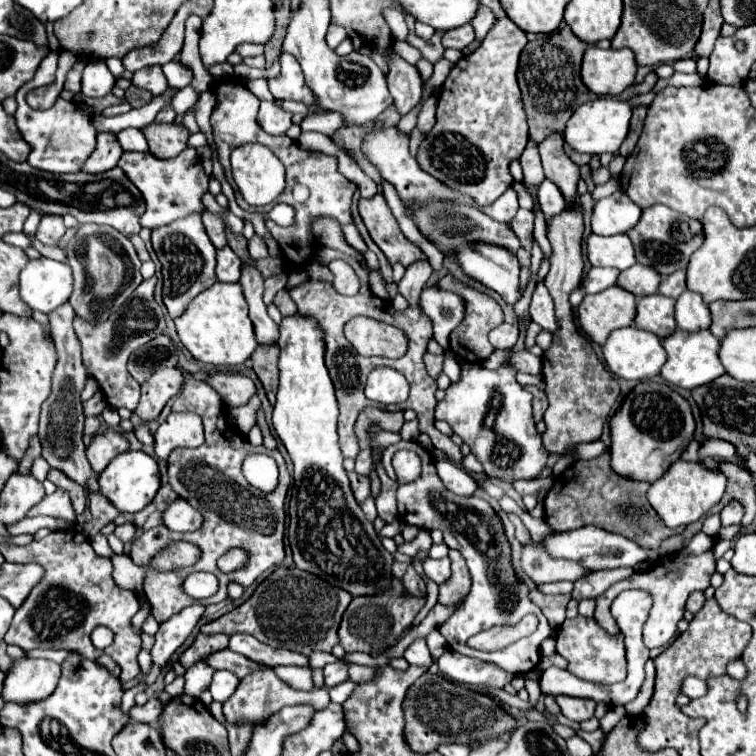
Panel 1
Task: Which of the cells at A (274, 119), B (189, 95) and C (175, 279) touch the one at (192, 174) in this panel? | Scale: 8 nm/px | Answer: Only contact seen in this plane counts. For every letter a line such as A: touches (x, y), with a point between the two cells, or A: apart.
A: apart
B: apart
C: touches (176, 219)

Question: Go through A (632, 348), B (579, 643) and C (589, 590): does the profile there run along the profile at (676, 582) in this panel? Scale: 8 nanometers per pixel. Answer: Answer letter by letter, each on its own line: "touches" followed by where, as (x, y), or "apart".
A: apart
B: touches (604, 628)
C: touches (614, 583)

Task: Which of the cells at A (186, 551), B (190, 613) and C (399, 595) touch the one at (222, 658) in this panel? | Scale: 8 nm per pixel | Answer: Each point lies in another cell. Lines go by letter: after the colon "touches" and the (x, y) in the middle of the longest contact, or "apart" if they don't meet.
A: apart
B: apart
C: apart

